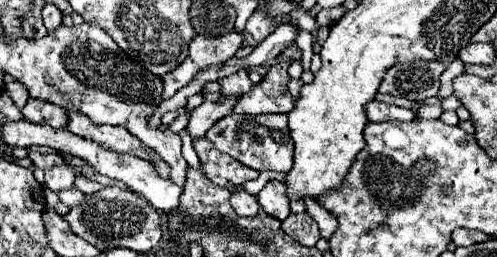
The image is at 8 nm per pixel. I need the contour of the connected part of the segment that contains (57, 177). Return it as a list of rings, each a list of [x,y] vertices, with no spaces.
[[[51,167],[51,169],[45,169],[45,185],[53,193],[61,193],[65,189],[75,187],[75,175],[71,167]]]

